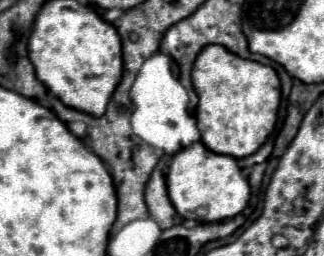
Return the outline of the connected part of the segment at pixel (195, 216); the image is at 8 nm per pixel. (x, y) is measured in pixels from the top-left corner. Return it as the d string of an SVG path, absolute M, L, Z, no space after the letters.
M197 141L173 155L167 171L167 193L183 219L211 223L231 219L245 209L249 201L249 183L243 177L237 159L231 155L217 155Z

